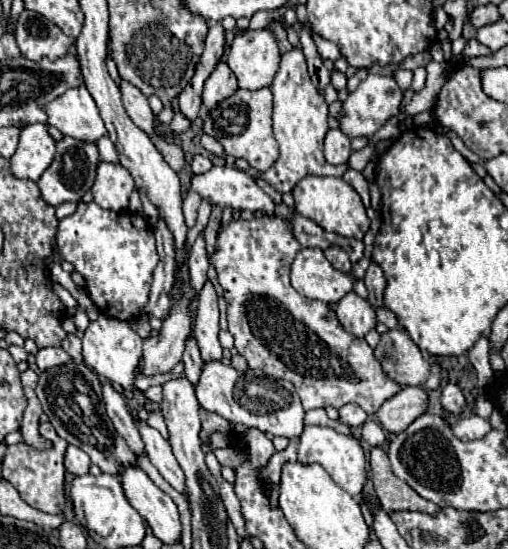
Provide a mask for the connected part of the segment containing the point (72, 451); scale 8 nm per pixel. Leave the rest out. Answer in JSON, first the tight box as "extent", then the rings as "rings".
{"extent":[64,446,90,476],"rings":[[[68,446],[66,456],[64,456],[64,466],[70,474],[82,476],[82,474],[88,474],[90,470],[90,458],[78,446]]]}

